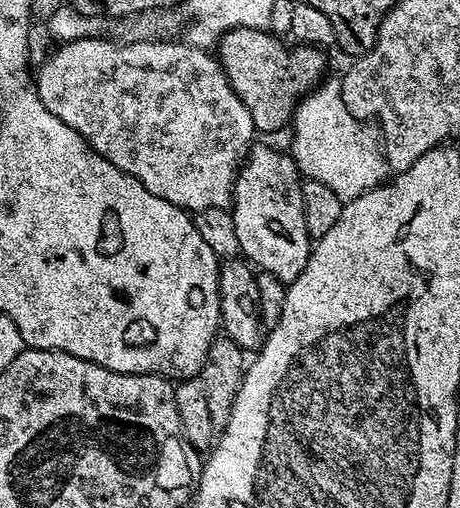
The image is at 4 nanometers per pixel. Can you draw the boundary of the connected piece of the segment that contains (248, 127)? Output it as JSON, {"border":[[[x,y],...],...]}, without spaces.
{"border":[[[104,36],[64,42],[40,68],[34,79],[41,104],[59,120],[65,120],[109,164],[129,172],[153,196],[169,200],[188,212],[209,208],[228,209],[235,193],[235,178],[243,165],[257,131],[249,108],[233,92],[227,73],[214,53],[188,46],[182,40],[131,40],[110,42]]]}

